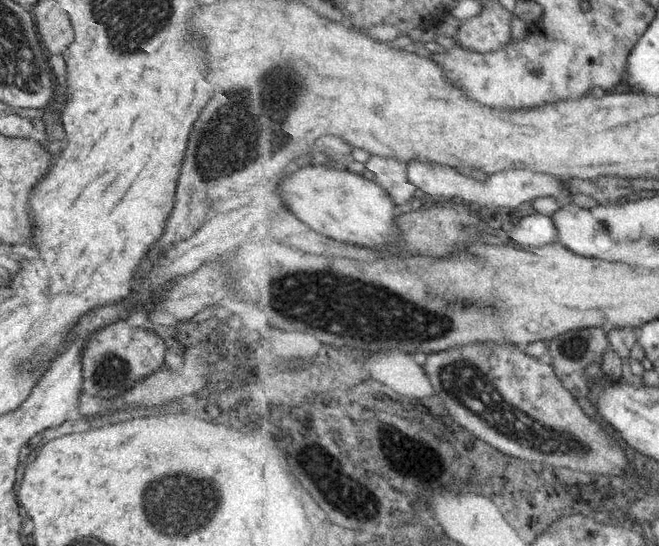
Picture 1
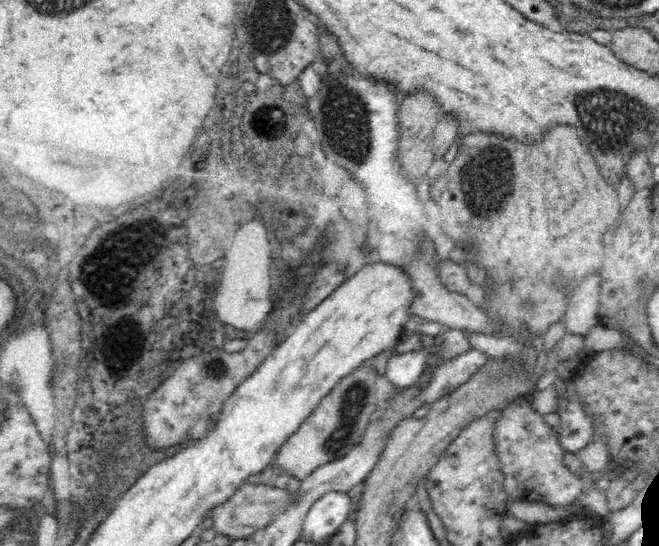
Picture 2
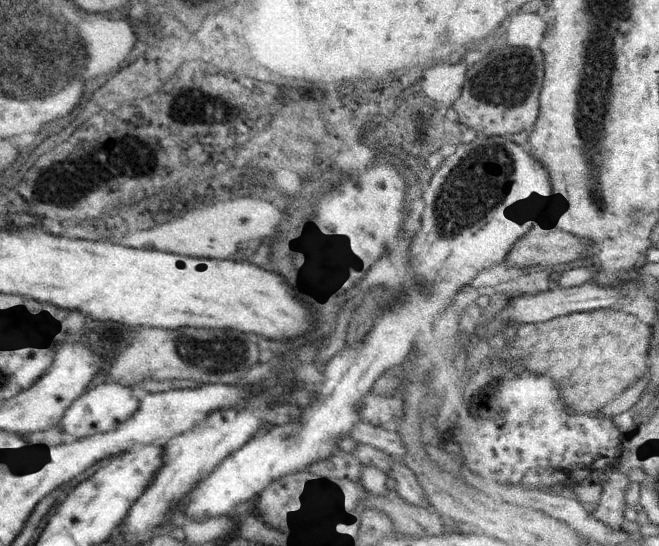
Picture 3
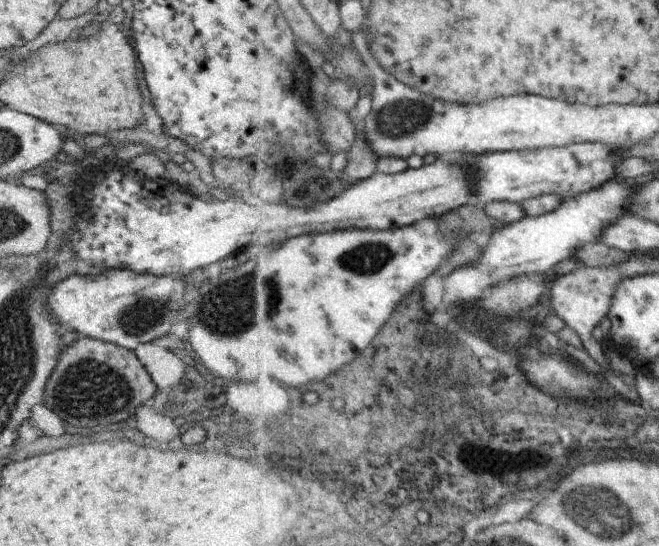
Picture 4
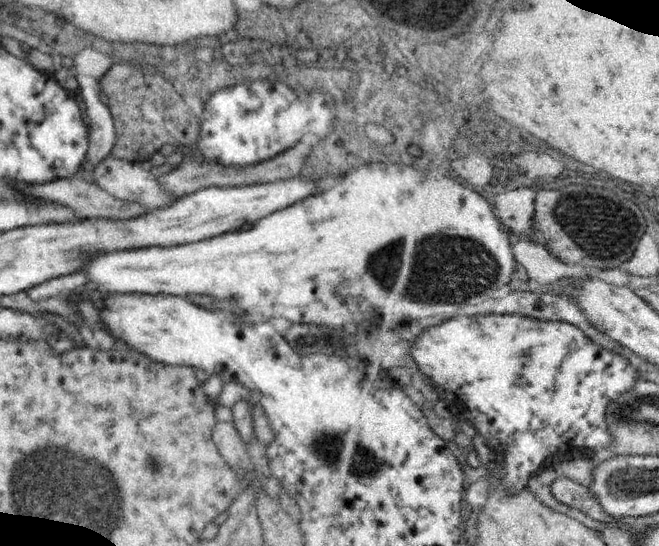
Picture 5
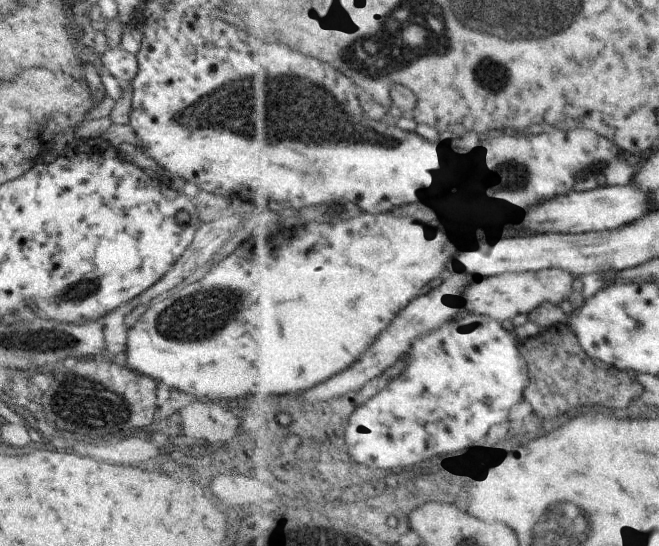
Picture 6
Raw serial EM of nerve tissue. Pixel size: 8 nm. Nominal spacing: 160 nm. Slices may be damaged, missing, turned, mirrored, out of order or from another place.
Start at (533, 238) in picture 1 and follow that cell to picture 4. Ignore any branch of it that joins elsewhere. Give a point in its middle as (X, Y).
(630, 234)

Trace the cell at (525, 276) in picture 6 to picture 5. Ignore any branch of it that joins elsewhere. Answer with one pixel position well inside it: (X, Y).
(123, 179)

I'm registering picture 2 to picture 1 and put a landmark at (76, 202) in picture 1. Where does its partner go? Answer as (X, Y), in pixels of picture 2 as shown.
(453, 34)

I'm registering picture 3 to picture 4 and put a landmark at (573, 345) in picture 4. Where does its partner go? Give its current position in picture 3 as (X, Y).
(77, 299)

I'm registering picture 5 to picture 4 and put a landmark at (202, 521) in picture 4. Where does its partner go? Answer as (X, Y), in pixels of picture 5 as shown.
(524, 73)

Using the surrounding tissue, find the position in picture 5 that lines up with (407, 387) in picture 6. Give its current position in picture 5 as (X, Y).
(289, 141)

